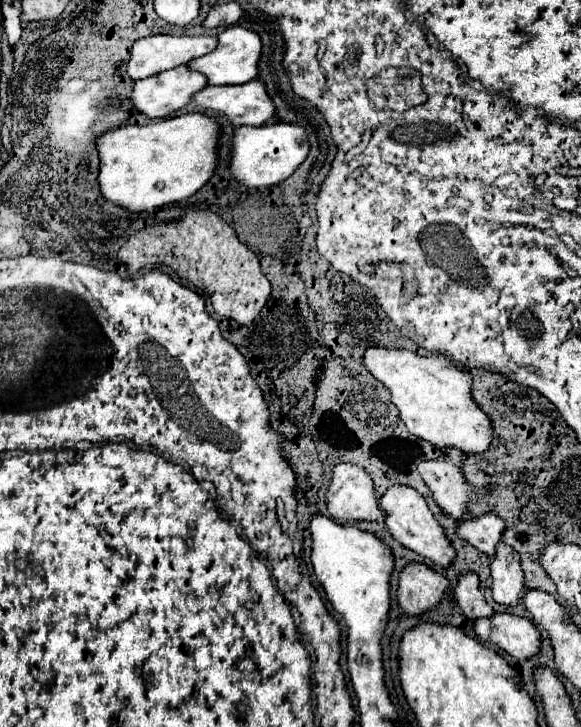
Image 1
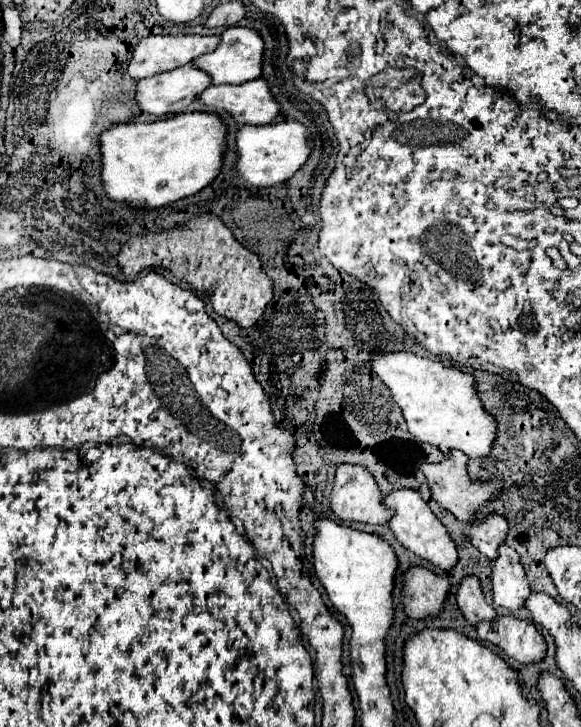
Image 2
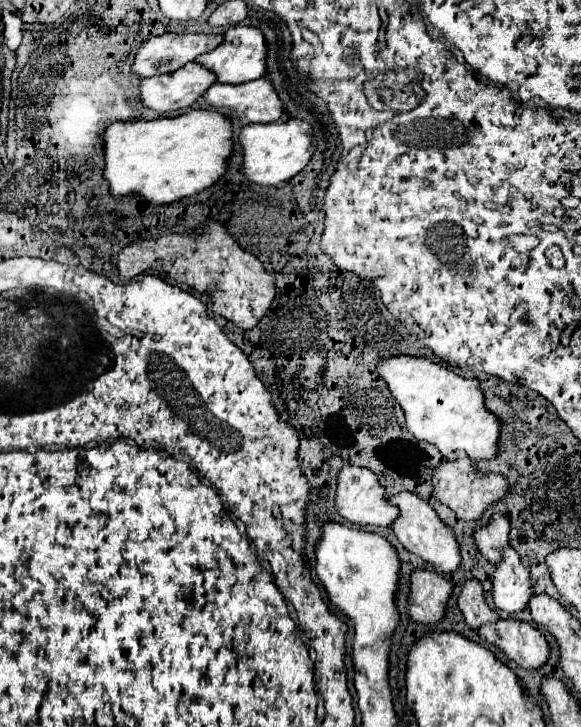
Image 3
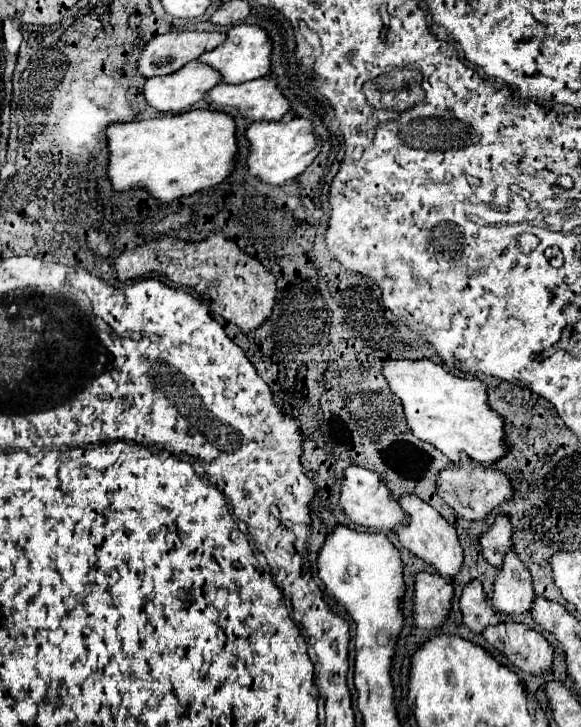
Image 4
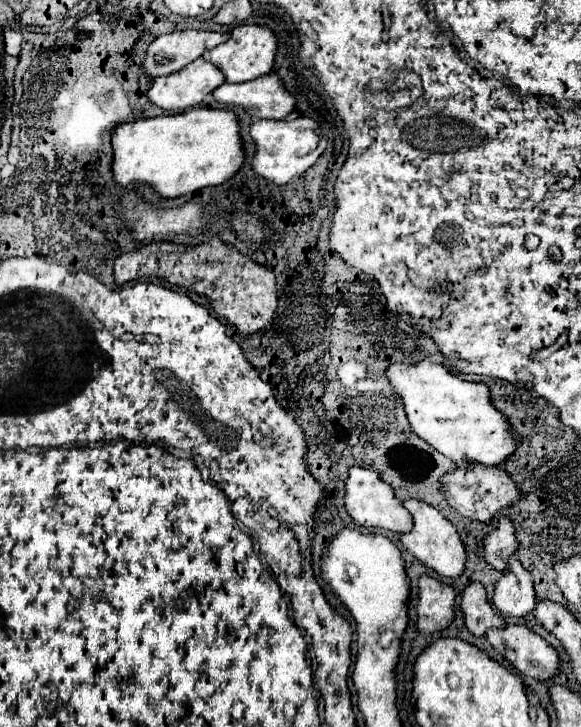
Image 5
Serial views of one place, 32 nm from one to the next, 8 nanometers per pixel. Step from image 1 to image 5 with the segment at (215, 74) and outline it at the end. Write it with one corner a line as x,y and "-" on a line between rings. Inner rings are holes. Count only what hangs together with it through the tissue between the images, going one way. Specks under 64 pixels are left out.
240,24
232,28
228,42
204,52
202,58
214,64
216,68
220,68
224,72
226,82
248,82
248,80
254,80
258,76
272,72
274,54
276,54
276,36
270,28
256,26
256,24
252,26

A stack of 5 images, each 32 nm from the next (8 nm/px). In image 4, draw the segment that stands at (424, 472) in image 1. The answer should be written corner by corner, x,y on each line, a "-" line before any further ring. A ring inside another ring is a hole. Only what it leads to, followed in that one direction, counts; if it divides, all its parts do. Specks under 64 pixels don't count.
460,456
458,464
450,464
444,470
440,470
436,478
436,494
458,512
464,520
484,520
484,516
500,506
504,500
512,498
512,486
508,476
496,472
496,470
484,470
480,464
472,462
468,456
-
472,464
474,464
474,482
472,482

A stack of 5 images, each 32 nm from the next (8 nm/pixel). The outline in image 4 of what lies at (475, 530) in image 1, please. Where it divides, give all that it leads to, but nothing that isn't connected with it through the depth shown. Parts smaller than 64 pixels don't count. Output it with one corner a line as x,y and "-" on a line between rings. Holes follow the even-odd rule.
498,514
498,516
496,516
496,522
494,522
486,532
482,532
480,538
478,538
484,558
486,558
492,566
496,566
496,568
502,564
504,552
512,548
510,532
512,532
512,526
510,526
508,516

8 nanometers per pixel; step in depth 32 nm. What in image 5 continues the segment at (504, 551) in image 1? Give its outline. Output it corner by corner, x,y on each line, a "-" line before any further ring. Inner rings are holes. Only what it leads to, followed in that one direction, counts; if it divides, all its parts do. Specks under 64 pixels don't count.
514,556
508,558
508,568
496,582
492,602
504,616
526,616
534,610
536,596
532,574

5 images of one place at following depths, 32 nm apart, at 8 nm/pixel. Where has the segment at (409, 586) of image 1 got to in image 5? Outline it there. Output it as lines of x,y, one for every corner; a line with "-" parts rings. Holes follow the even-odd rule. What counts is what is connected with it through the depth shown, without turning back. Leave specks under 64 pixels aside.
428,574
418,580
418,622
422,632
444,630
454,620
454,598
456,592
450,584

